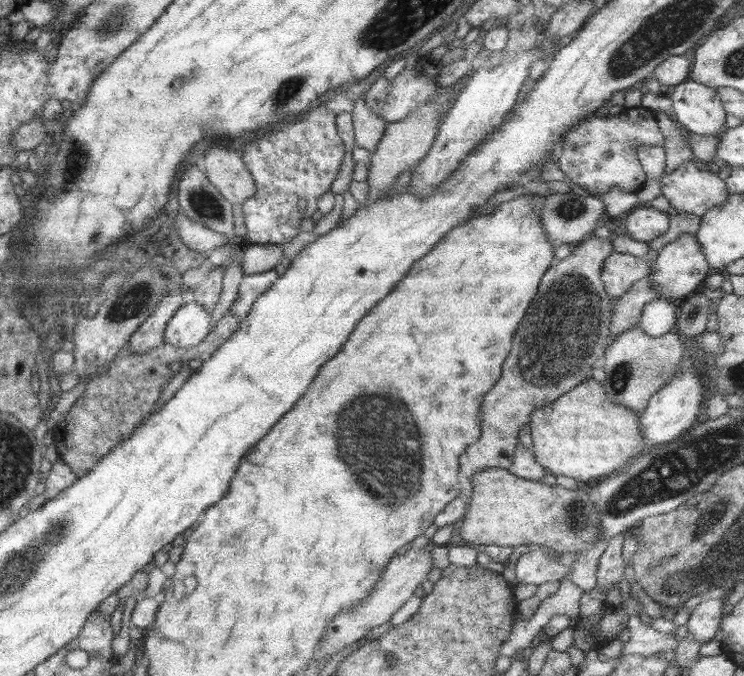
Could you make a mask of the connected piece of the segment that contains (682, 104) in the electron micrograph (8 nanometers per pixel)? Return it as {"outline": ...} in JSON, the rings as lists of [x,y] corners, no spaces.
{"outline":[[[686,80],[674,87],[674,93],[668,96],[674,103],[673,110],[678,123],[681,123],[690,134],[714,136],[725,124],[725,111],[717,98],[716,91],[694,80]]]}

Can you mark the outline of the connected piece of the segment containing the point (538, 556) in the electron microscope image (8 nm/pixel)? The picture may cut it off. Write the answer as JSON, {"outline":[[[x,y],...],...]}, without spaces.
{"outline":[[[533,547],[518,558],[514,568],[516,569],[518,585],[524,586],[539,586],[547,582],[560,582],[571,572],[568,566],[562,566],[558,563],[558,560],[550,558],[541,548]]]}

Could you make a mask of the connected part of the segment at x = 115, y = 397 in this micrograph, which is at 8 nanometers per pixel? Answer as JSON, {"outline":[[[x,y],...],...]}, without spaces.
{"outline":[[[228,311],[202,342],[192,346],[176,346],[163,340],[150,351],[138,354],[132,353],[130,345],[126,343],[109,364],[106,373],[102,372],[88,382],[84,393],[74,402],[63,422],[52,430],[59,458],[68,464],[76,477],[90,471],[112,447],[128,439],[139,423],[154,410],[154,404],[173,376],[170,364],[210,360],[216,349],[238,330],[239,321],[232,311]]]}

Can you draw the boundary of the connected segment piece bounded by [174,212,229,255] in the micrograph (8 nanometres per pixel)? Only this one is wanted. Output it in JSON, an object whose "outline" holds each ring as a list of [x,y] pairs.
{"outline":[[[179,212],[174,217],[176,233],[180,240],[188,246],[192,252],[207,255],[210,250],[228,245],[228,238],[222,234],[207,228],[200,222],[190,220],[184,213]]]}

